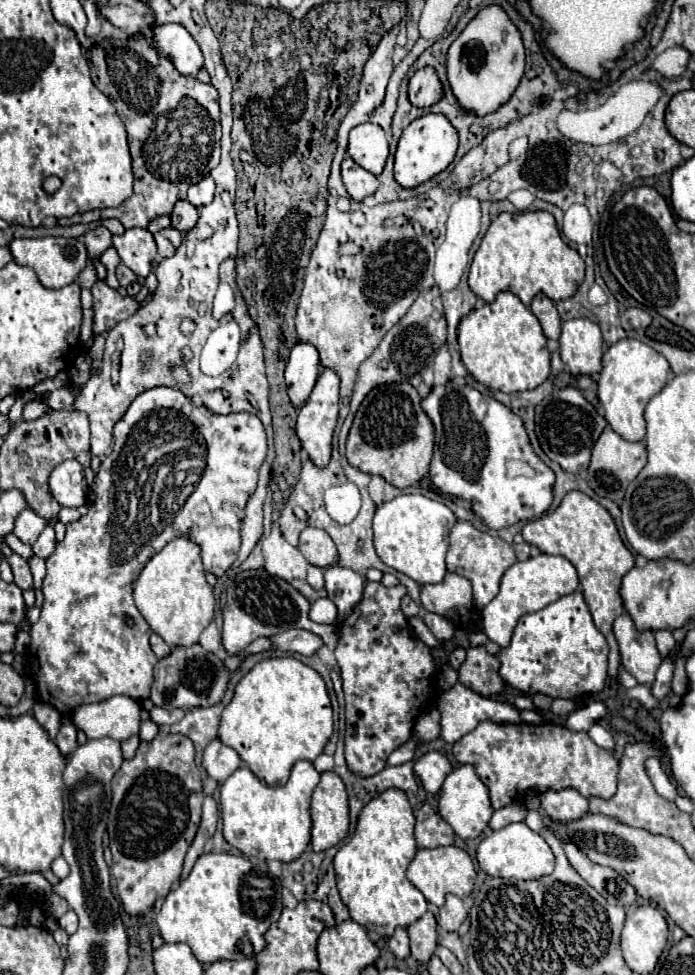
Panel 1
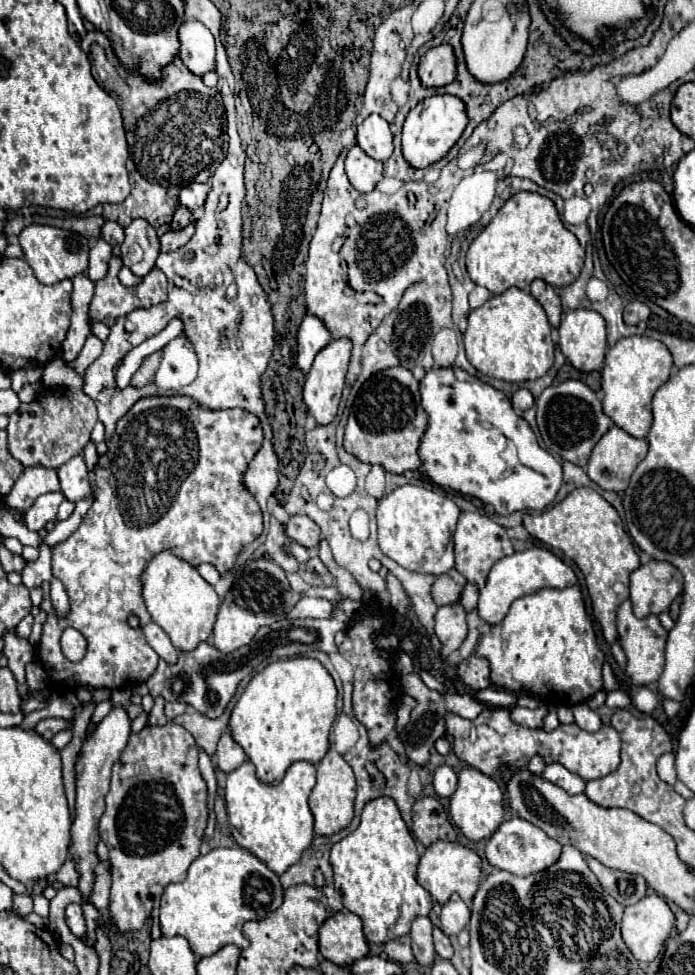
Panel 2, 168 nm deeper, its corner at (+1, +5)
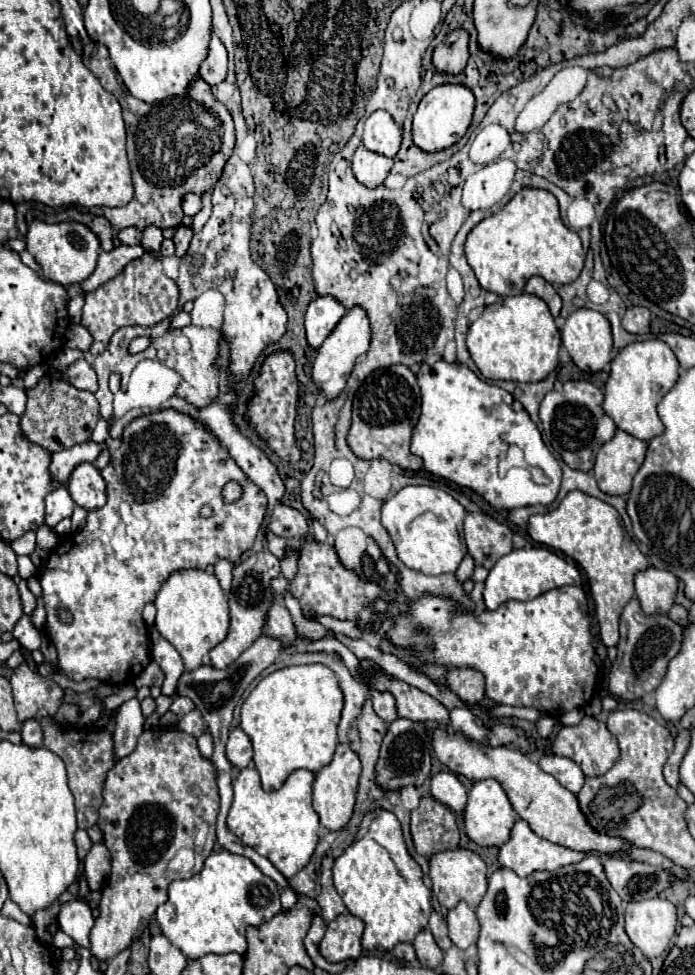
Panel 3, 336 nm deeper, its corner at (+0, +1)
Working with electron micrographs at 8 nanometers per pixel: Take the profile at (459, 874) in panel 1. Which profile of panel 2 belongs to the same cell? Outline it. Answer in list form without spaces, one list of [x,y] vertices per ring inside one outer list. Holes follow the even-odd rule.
[[[445,840],[433,842],[421,856],[419,868],[417,868],[419,884],[439,904],[445,904],[451,898],[451,894],[459,894],[469,904],[479,888],[479,878],[481,878],[481,858],[473,850],[469,850],[457,842],[445,842]]]

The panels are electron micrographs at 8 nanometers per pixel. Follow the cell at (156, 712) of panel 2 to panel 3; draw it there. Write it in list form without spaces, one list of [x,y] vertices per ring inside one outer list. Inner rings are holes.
[[[154,626],[150,628],[150,642],[152,642],[152,658],[162,668],[162,672],[166,674],[166,680],[162,684],[162,694],[172,696],[176,682],[178,682],[180,674],[184,672],[182,658],[178,654],[178,650],[168,640],[164,640]]]

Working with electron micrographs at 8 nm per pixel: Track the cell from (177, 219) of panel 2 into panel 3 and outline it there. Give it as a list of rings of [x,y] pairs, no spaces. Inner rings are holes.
[[[178,226],[176,228],[176,234],[172,238],[174,246],[176,246],[176,256],[184,256],[184,252],[188,250],[188,244],[192,240],[192,228],[190,226]]]

